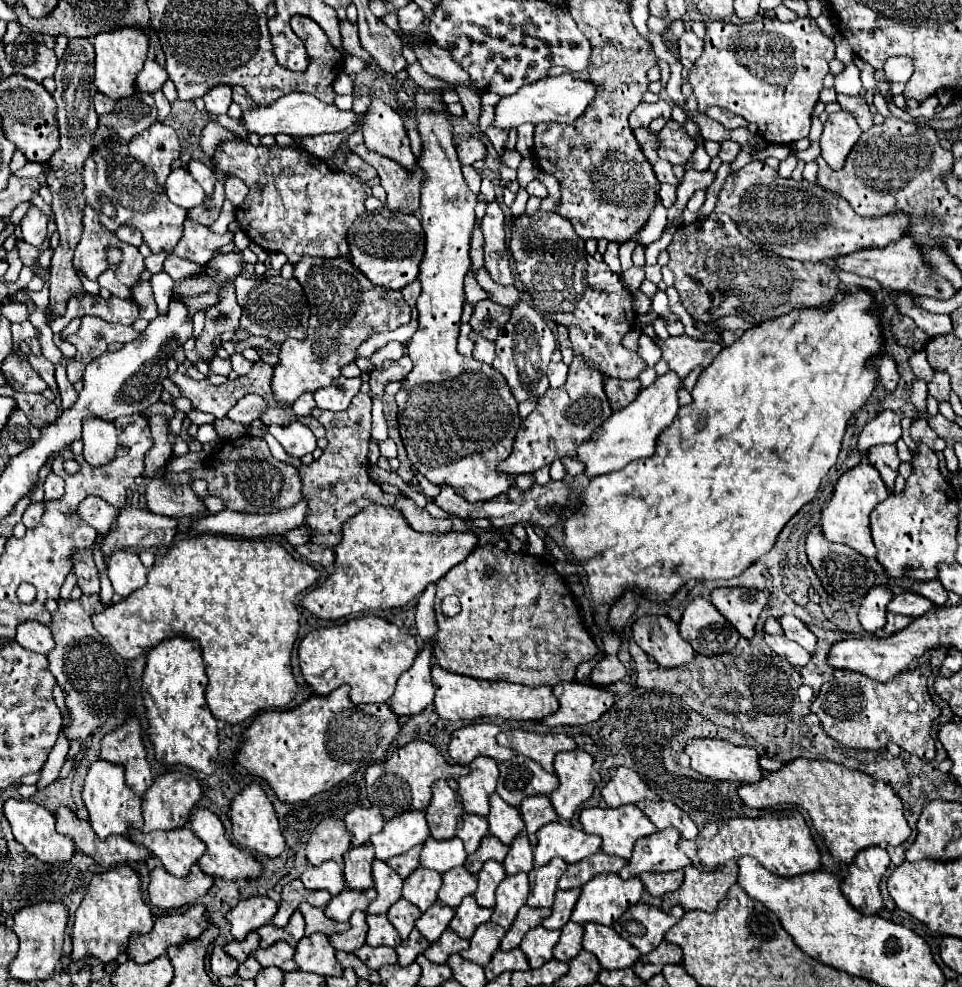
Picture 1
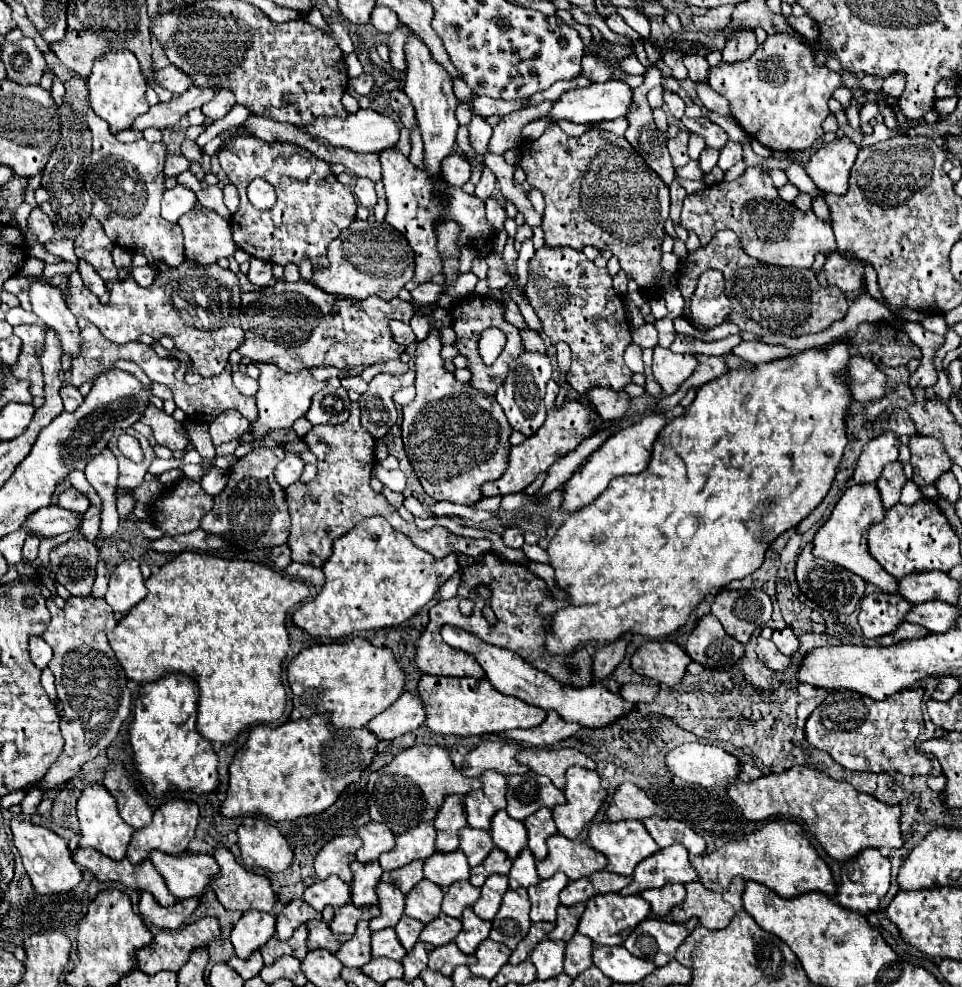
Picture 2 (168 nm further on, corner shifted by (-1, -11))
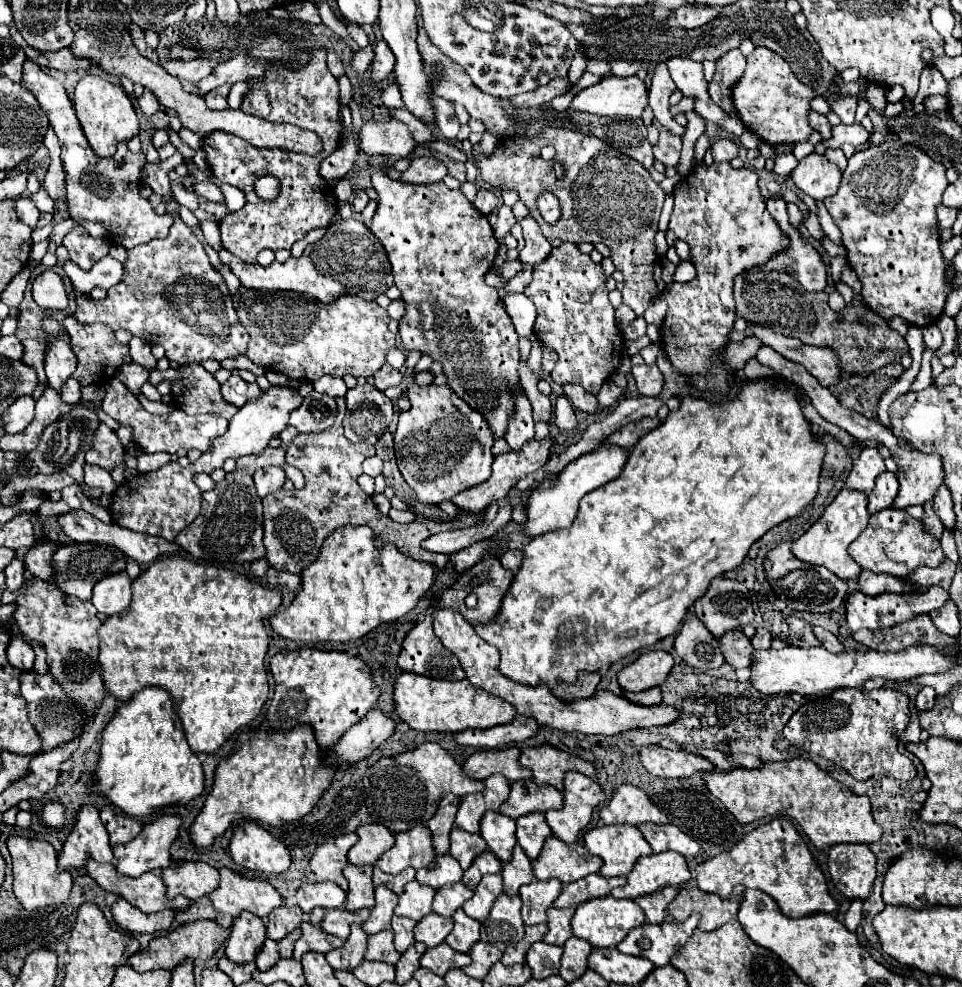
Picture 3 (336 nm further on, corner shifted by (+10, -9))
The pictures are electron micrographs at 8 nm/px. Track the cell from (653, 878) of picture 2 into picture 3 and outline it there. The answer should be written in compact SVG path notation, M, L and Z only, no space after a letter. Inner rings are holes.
M661 852L639 858L633 866L627 884L611 892L613 898L639 898L653 894L665 886L681 886L691 878L689 866L679 852Z

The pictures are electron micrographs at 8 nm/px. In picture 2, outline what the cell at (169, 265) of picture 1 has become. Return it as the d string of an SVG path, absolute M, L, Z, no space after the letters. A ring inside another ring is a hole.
M152 266L132 268L132 278L134 278L140 286L152 286L152 284L154 284L154 278L158 278L158 270L154 270Z

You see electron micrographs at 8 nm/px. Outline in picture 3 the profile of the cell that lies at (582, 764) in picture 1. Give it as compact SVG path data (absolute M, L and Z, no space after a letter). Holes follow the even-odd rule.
M567 772L563 796L563 808L549 810L545 812L545 816L553 834L563 842L573 844L577 842L581 830L591 822L595 806L605 802L605 792L591 778L577 772Z

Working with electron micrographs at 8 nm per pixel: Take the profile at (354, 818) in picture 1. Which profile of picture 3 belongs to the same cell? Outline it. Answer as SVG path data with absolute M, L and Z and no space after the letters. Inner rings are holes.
M383 824L359 826L357 836L359 842L349 850L349 864L353 866L373 866L379 860L379 856L395 844L391 830Z

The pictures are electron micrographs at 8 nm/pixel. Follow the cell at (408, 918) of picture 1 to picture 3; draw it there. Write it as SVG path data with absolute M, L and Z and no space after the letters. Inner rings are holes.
M395 916L391 926L393 926L393 932L395 932L395 948L397 952L405 952L411 944L415 944L415 938L413 938L413 928L415 928L415 920L411 918L401 918L401 916Z

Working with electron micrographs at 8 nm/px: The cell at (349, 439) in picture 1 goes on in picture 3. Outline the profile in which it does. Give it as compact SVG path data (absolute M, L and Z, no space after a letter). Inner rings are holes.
M333 426L327 432L321 434L299 434L287 448L287 464L297 466L303 476L305 476L305 488L303 490L293 490L289 494L269 494L263 498L263 544L265 544L265 558L269 562L269 566L277 568L277 570L285 570L285 572L293 572L293 574L301 574L303 568L307 568L315 556L319 554L319 548L323 544L323 540L337 528L353 524L353 526L369 526L375 532L375 546L383 546L383 544L395 544L399 552L403 552L405 556L413 558L413 560L423 560L429 564L435 564L437 570L443 570L447 566L447 558L443 554L435 554L435 552L427 552L421 548L421 542L431 536L429 530L419 524L419 522L409 522L409 524L397 524L391 518L379 514L379 510L375 508L371 496L367 496L359 484L357 478L361 474L361 464L367 456L375 456L375 448L369 444L353 444L343 436L341 426Z

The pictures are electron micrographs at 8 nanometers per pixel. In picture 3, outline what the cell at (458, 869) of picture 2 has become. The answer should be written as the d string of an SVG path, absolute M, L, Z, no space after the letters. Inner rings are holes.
M449 854L437 856L431 868L421 868L417 870L417 882L431 886L431 888L441 888L445 884L455 884L461 882L463 870L459 866L459 862L455 858L451 858Z

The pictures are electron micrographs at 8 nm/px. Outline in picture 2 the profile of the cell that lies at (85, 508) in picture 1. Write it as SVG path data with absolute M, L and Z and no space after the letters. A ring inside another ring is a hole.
M50 504L50 506L30 514L30 518L24 522L24 526L40 538L52 538L52 536L58 536L64 532L78 530L78 526L82 524L82 518L84 516L80 512L64 510L60 506Z

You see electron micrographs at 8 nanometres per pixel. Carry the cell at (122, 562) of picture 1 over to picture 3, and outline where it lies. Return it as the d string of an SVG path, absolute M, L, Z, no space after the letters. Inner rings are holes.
M125 572L105 576L95 584L91 602L105 616L125 612L131 602L131 580L127 578Z

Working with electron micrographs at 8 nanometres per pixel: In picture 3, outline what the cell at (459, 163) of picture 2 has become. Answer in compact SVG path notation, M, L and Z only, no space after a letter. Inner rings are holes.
M425 156L425 158L413 158L409 168L401 174L401 180L407 184L435 184L441 182L447 174L447 168L441 160Z

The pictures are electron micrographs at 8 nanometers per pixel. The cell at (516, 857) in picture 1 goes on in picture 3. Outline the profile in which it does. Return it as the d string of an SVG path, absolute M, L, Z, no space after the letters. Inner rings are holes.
M517 846L513 850L513 858L511 858L511 862L503 864L501 876L503 876L503 890L507 896L519 894L519 888L523 884L531 884L535 880L533 870L531 870L531 860L523 852L523 848Z

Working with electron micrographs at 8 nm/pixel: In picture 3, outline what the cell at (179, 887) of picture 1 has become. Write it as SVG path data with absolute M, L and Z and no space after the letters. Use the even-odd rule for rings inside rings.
M119 898L111 906L111 914L113 914L113 920L115 920L115 924L119 928L123 928L127 932L135 932L135 934L165 932L165 930L169 930L169 926L171 926L171 922L175 918L173 910L161 910L161 912L155 912L155 914L143 914L123 898Z

